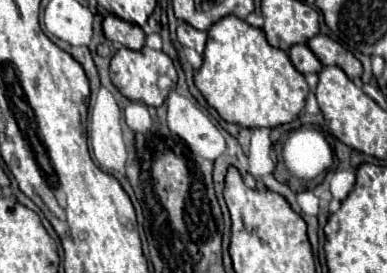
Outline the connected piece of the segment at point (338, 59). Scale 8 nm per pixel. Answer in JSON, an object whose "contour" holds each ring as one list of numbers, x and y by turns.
{"contour":[[316,35,308,41,308,47,314,51,322,65,338,65,348,75,348,79,352,79,356,85,362,85,362,63,341,43,326,35]]}

